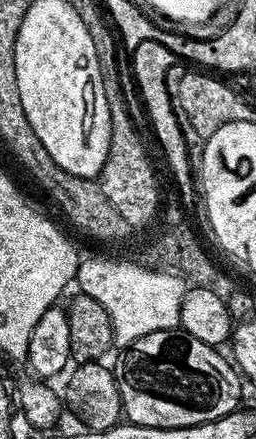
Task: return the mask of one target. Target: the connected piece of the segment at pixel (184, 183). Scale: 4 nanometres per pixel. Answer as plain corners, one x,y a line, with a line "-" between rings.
144,40
142,44
132,52
134,58
134,78
138,81
138,90
142,93
142,102
146,105
146,114
150,117
150,122
154,125
154,134
158,137
158,142
162,145
162,150
166,153
166,162
170,165
170,170
174,173
174,178
178,181
178,186
184,193
195,193
196,174
190,171
190,161
192,155
187,147
182,129
178,123
178,117
174,111
172,101
172,87
166,82
166,78
175,69
176,59
174,53
164,44
156,40

